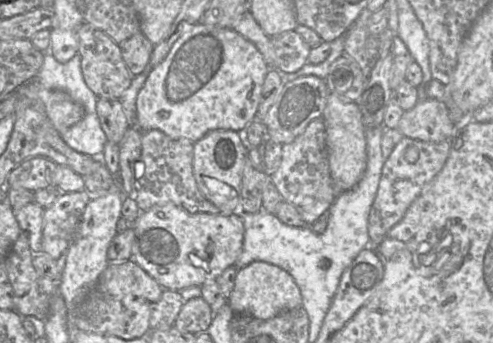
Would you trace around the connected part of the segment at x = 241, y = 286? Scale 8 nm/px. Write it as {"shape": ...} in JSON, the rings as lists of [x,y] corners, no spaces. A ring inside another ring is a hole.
{"shape":[[[256,261],[237,271],[228,304],[234,313],[267,320],[283,311],[301,307],[302,297],[293,278],[286,271],[267,262]]]}

